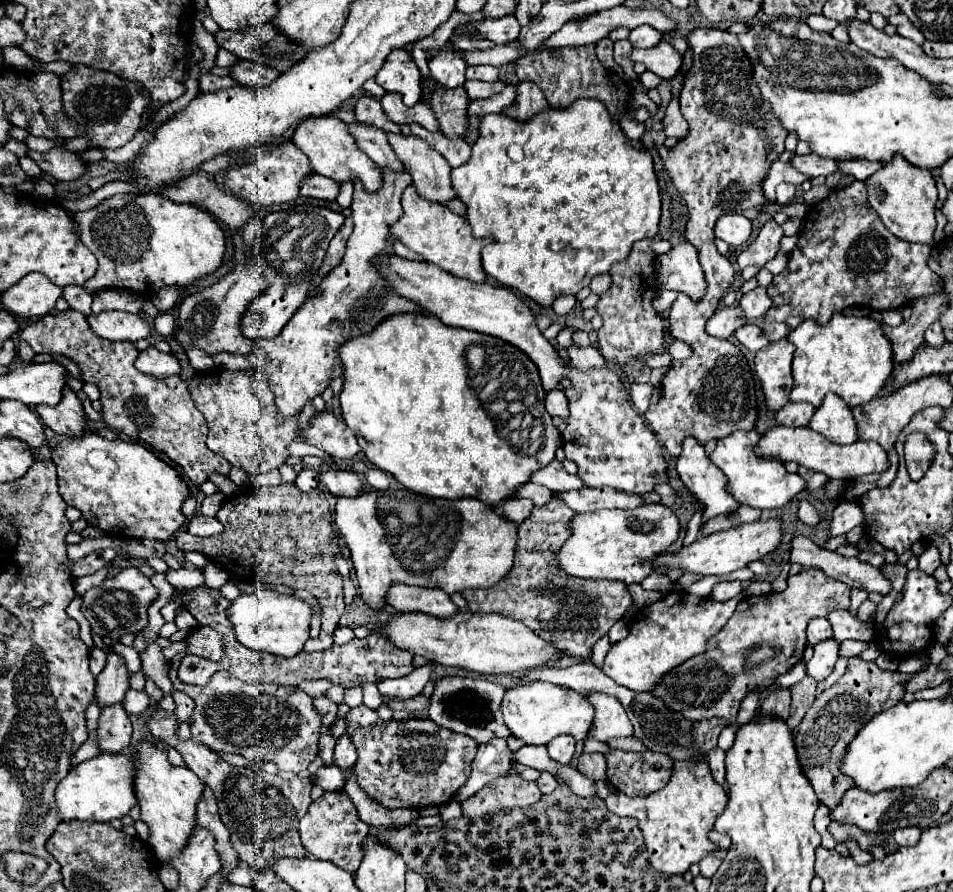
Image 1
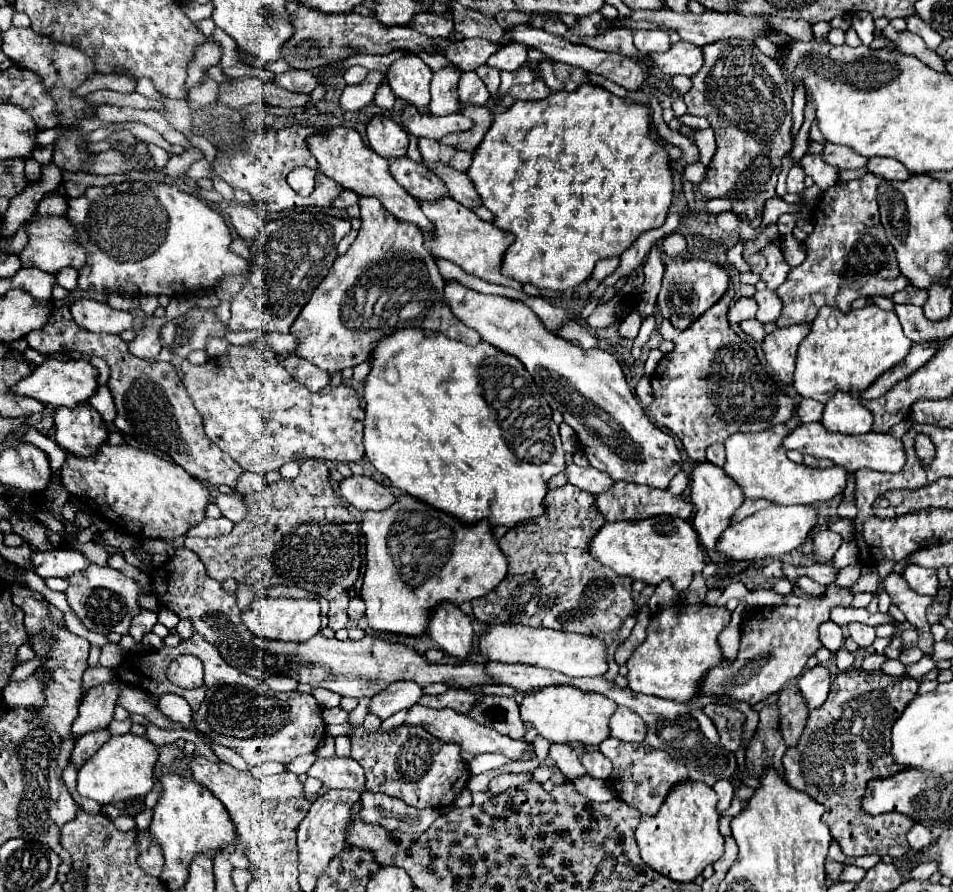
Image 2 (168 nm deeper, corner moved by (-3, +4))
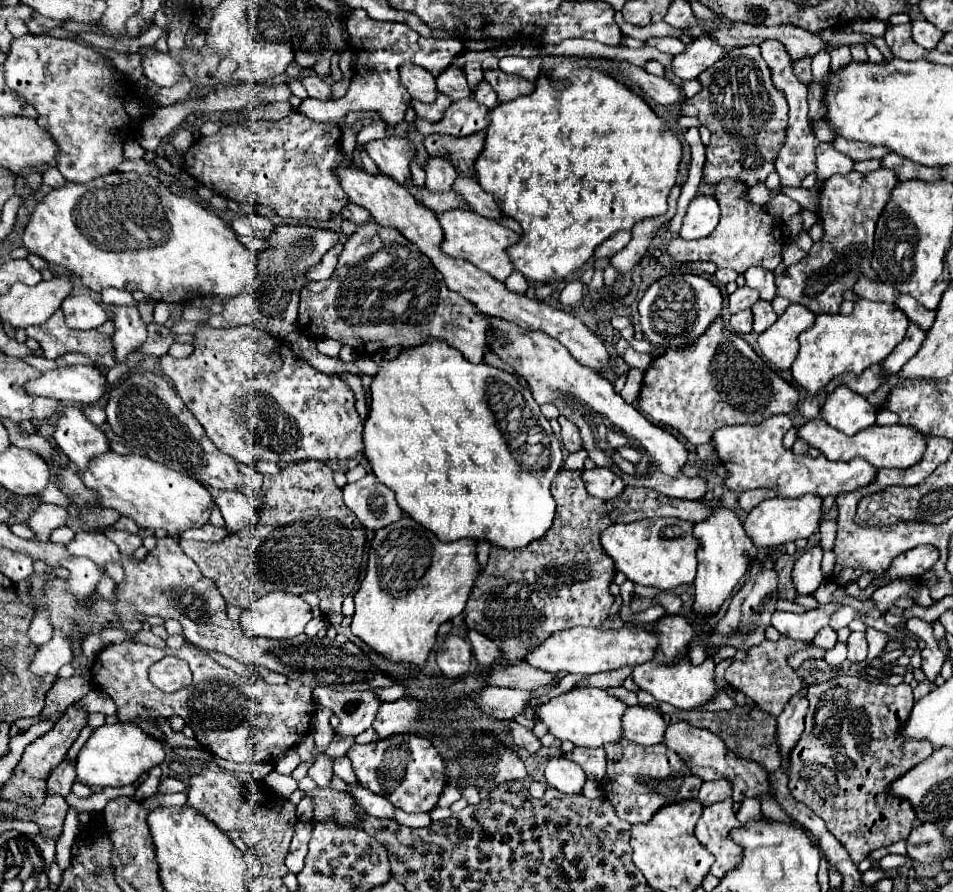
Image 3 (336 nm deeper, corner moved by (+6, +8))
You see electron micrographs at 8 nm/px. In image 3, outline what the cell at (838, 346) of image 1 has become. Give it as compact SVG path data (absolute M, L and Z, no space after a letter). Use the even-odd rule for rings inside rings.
M857 300L851 314L817 314L815 324L799 334L799 354L791 366L795 382L813 396L825 394L831 378L841 374L863 374L871 364L883 362L893 348L905 338L907 316L895 306L885 302Z

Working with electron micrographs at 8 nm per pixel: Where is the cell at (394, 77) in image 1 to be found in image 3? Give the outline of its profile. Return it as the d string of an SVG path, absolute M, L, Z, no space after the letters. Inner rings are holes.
M411 62L401 66L401 84L409 90L411 98L415 100L433 102L437 98L435 78L429 74L429 70L421 66L413 66Z

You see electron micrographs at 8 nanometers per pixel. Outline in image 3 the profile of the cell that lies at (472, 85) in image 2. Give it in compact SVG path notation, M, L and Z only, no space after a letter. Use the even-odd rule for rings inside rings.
M449 66L437 76L437 90L443 92L445 96L449 96L453 102L471 96L465 72L457 66Z

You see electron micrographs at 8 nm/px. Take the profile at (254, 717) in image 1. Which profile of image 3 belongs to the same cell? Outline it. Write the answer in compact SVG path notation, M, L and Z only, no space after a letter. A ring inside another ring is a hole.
M141 642L111 644L103 648L93 660L91 676L93 682L101 690L105 690L117 704L119 722L135 722L139 718L151 720L157 726L159 720L177 714L195 732L195 738L201 746L223 760L233 760L239 764L271 762L279 754L295 748L309 734L311 718L315 712L311 688L303 686L299 690L293 690L289 686L271 686L263 678L243 680L231 670L217 664L205 650L193 646L191 642L185 642L179 650L167 646L155 648ZM167 654L187 660L193 672L191 686L173 694L157 690L147 674L149 666L153 666ZM251 736L255 736L255 744L247 746L247 740Z

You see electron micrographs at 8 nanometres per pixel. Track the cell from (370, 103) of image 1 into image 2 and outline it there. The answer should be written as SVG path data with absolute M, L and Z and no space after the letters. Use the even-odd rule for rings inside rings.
M376 116L366 126L370 148L384 158L404 158L408 150L408 134L396 122Z

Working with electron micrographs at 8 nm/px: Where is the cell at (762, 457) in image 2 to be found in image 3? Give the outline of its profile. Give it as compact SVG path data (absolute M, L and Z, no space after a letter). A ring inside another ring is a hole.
M777 414L775 418L763 420L761 424L723 426L713 434L719 460L727 470L723 482L731 492L741 494L753 488L769 488L777 490L777 496L783 498L799 498L805 494L817 494L825 498L837 496L839 492L851 492L855 488L869 484L875 478L877 468L865 462L863 458L849 462L831 462L823 454L817 458L795 456L781 444L789 426L791 426L789 416Z

